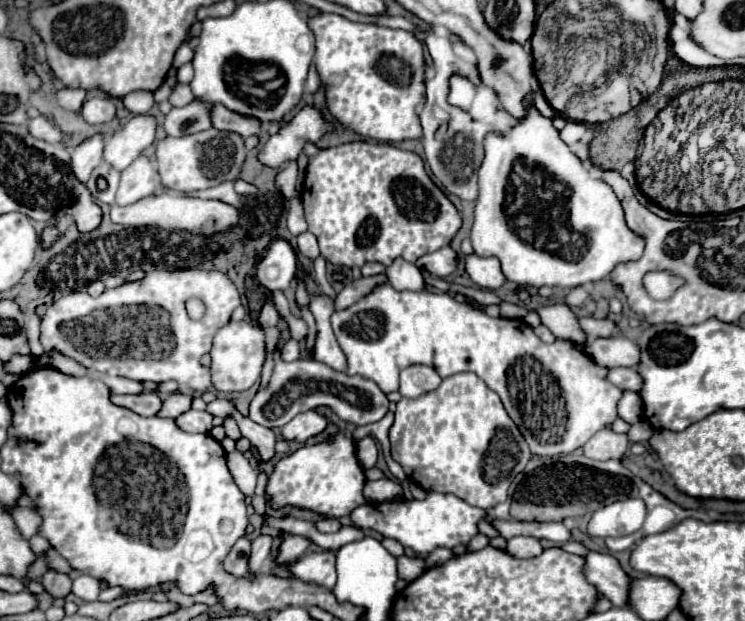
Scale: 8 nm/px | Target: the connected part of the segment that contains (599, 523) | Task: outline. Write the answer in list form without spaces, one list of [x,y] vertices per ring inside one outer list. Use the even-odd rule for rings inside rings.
[[[640,497],[616,501],[598,509],[592,515],[588,523],[588,535],[590,537],[630,535],[642,529],[644,517],[646,517],[646,505]]]

